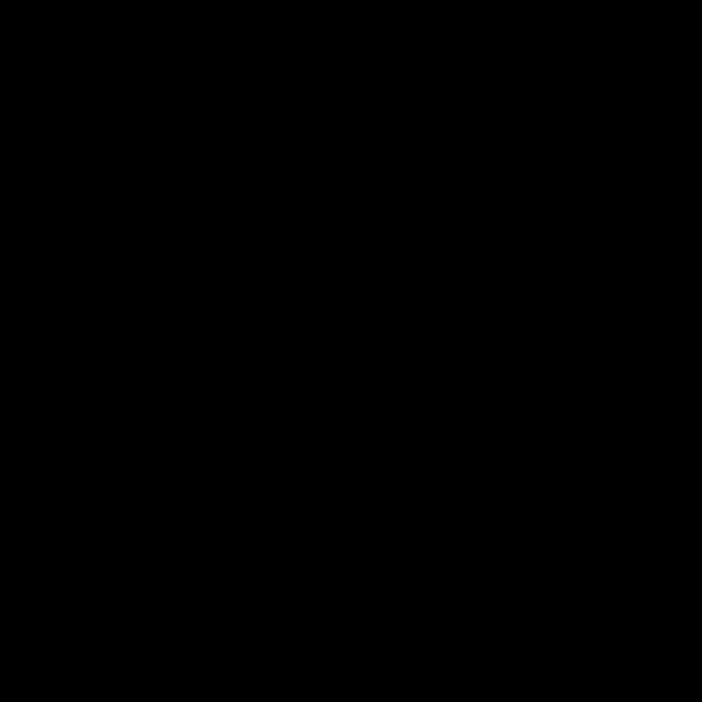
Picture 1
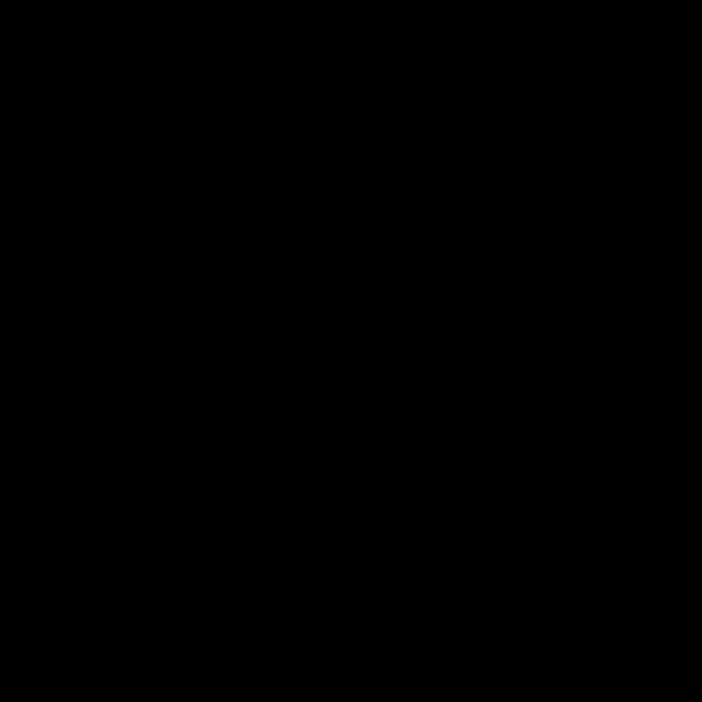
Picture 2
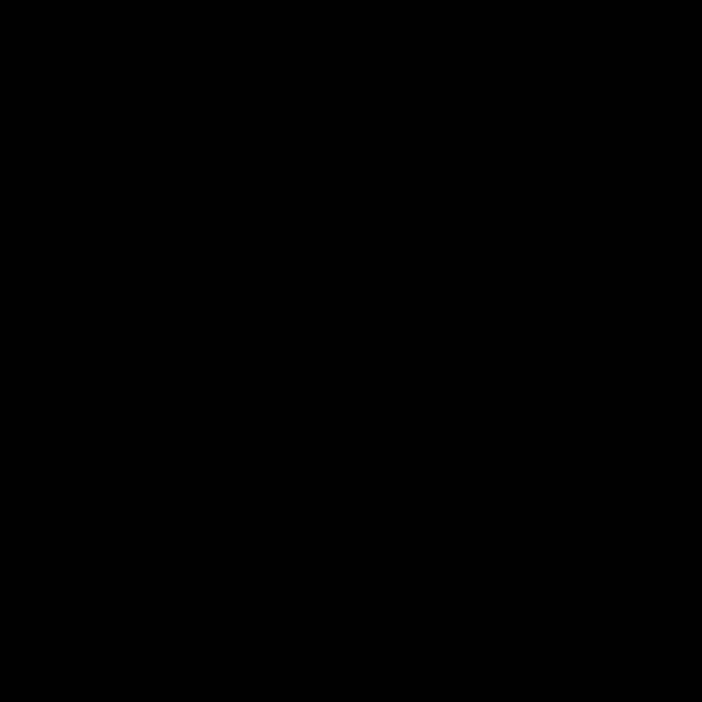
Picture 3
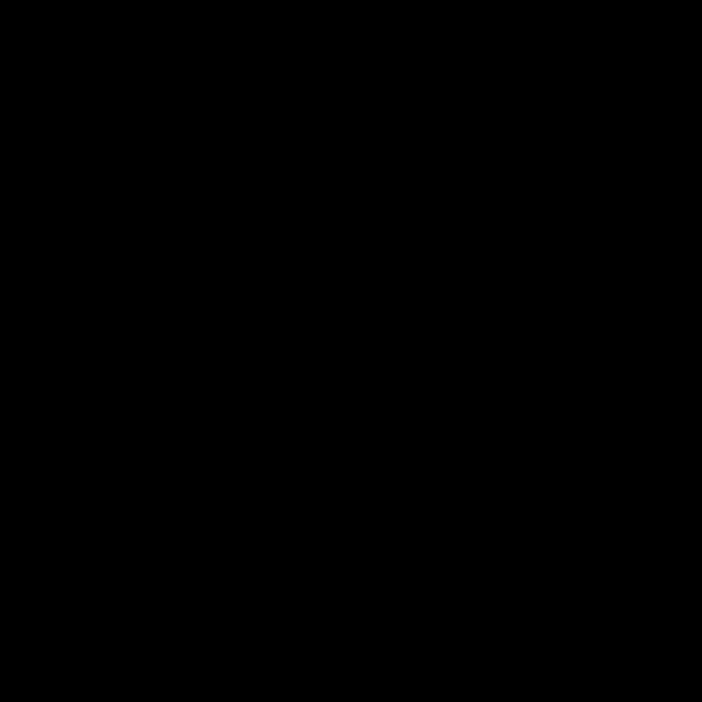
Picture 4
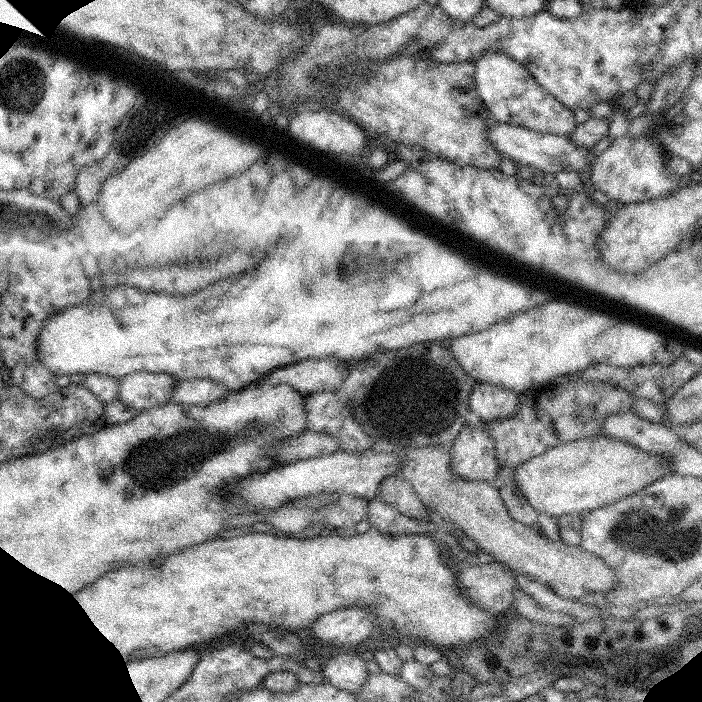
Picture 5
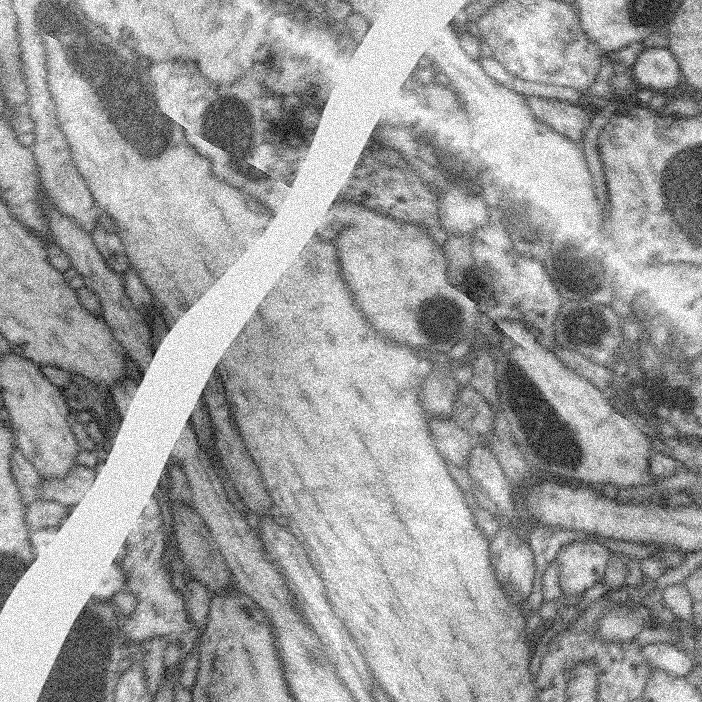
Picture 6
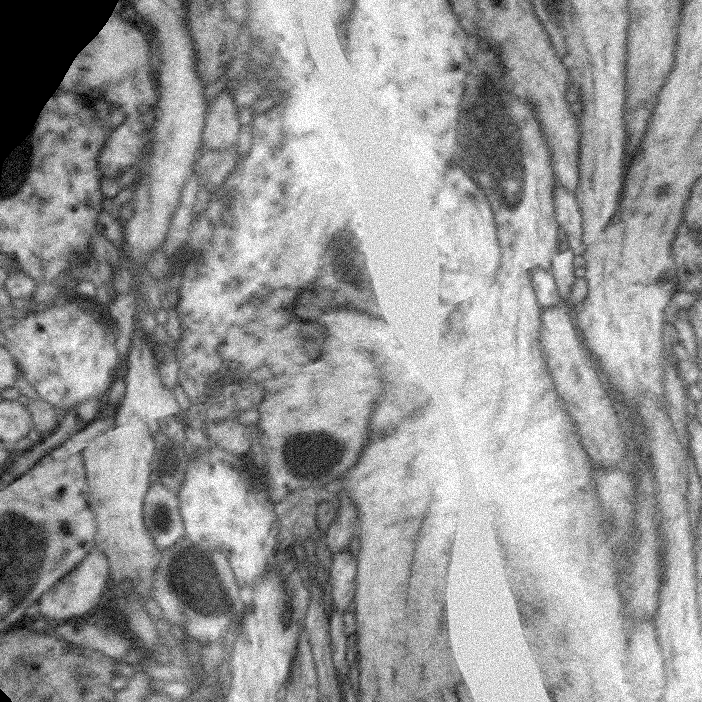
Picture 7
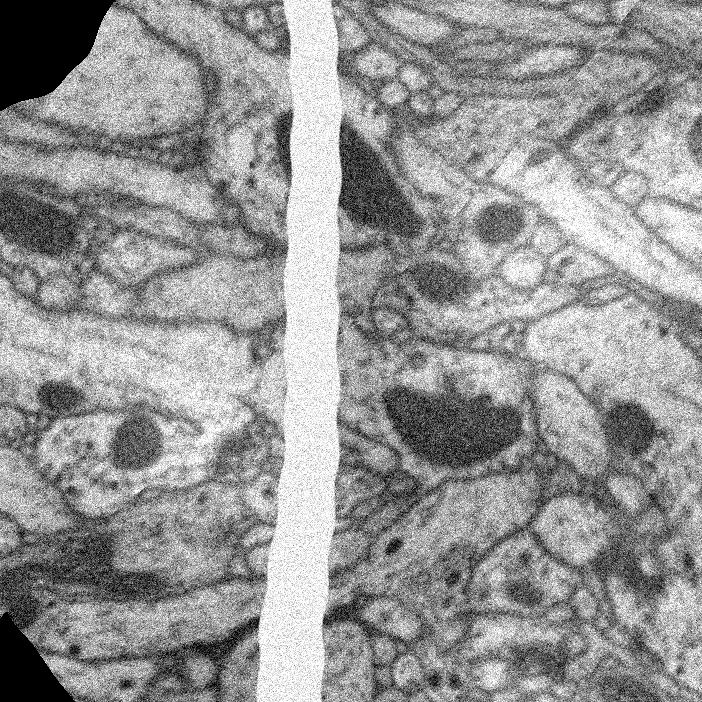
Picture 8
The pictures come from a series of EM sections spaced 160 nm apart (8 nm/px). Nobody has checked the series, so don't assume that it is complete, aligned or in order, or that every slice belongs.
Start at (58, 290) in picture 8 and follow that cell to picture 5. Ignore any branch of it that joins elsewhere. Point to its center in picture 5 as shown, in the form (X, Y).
(139, 390)

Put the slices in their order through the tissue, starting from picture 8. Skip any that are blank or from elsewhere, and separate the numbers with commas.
8, 5, 7, 6

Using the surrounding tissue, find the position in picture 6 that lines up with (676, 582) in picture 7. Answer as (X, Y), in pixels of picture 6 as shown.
(249, 570)

